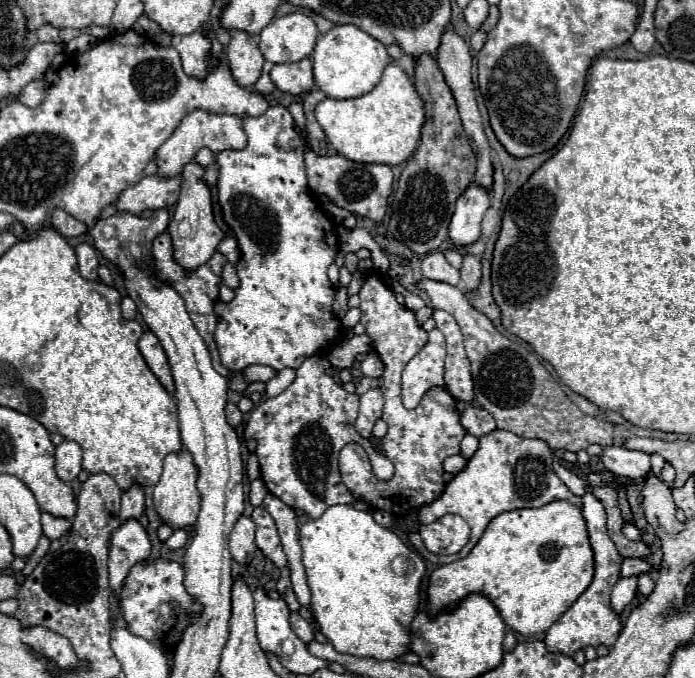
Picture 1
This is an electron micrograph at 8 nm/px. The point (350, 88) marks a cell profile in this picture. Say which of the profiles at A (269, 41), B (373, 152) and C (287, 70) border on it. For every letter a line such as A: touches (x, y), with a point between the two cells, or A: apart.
A: touches (315, 45)
B: touches (366, 92)
C: touches (312, 70)

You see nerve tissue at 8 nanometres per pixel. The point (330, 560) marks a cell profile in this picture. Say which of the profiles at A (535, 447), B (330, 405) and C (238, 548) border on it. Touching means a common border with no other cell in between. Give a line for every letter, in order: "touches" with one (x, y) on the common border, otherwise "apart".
A: touches (418, 553)
B: touches (326, 509)
C: apart

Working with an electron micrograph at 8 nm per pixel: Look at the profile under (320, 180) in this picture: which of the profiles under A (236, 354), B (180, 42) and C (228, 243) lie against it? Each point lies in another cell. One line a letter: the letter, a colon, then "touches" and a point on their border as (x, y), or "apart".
A: touches (305, 169)
B: apart
C: apart

